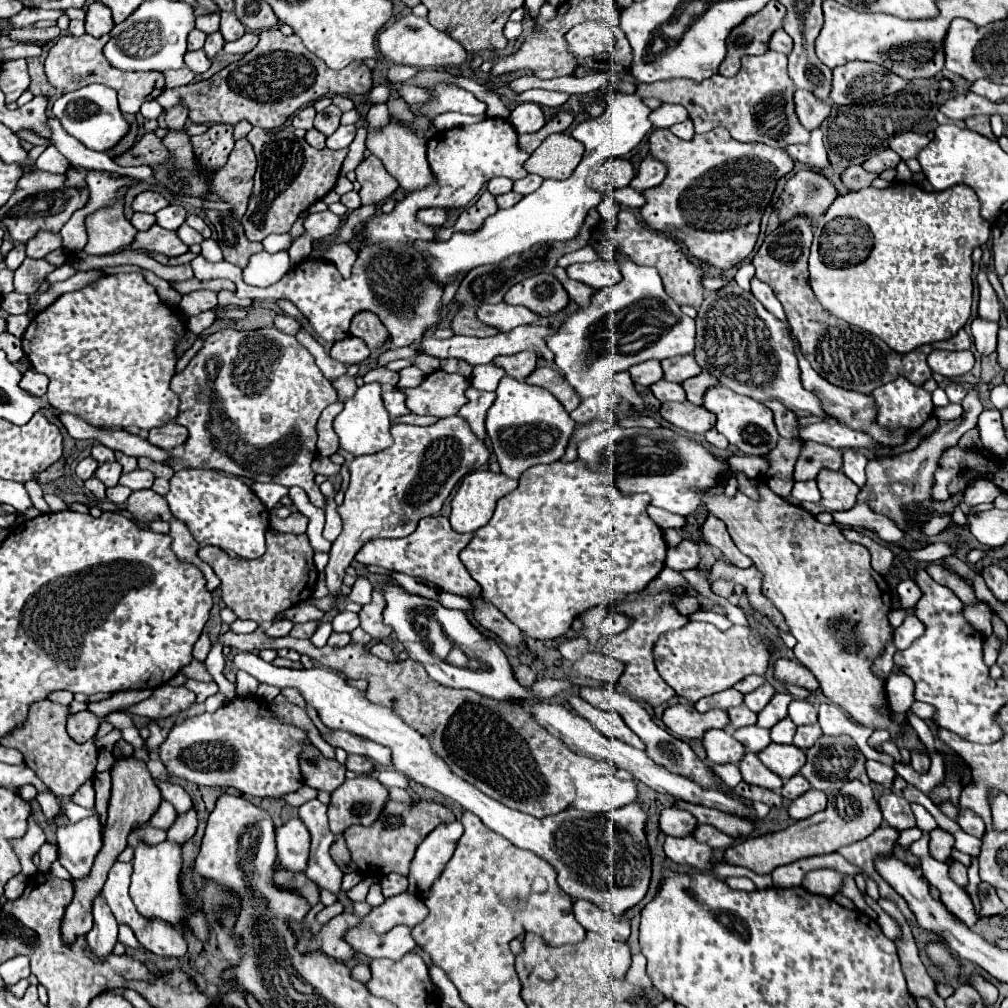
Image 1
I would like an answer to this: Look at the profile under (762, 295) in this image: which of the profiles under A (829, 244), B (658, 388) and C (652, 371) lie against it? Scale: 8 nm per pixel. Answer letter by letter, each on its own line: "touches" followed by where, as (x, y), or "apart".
A: apart
B: apart
C: apart

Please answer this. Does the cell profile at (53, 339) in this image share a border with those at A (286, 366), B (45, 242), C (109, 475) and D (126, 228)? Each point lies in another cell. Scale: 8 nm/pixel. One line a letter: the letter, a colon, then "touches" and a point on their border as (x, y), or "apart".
A: touches (176, 395)
B: apart
C: apart
D: apart

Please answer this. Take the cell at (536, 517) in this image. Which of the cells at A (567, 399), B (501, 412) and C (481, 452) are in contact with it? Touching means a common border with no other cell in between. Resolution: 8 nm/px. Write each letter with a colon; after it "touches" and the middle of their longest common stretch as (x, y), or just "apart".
A: apart
B: touches (538, 464)
C: apart

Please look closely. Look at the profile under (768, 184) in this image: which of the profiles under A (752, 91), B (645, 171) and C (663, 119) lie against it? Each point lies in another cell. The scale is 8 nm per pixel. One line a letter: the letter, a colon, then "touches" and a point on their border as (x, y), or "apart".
A: touches (740, 140)
B: touches (665, 175)
C: touches (660, 128)

